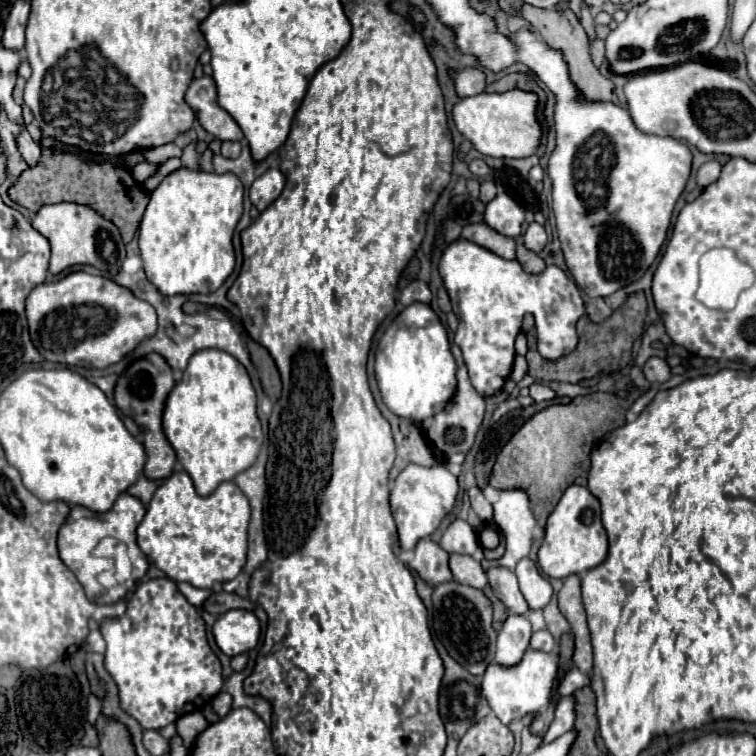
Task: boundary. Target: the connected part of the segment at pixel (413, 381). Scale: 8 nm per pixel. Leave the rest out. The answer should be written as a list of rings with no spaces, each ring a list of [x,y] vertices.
[[[412,303],[398,313],[378,343],[374,371],[386,407],[398,417],[420,423],[446,407],[456,391],[456,361],[450,353],[446,329],[430,305]]]

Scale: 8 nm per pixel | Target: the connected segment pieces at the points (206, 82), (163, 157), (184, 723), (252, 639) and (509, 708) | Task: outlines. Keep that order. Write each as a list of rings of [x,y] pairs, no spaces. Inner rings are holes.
[[[212,77],[192,79],[186,91],[186,103],[192,107],[200,125],[220,141],[242,141],[244,133],[238,123],[216,103],[216,85]]]
[[[168,143],[168,145],[162,145],[162,147],[154,147],[154,149],[148,149],[144,151],[144,157],[146,161],[150,163],[166,163],[170,157],[180,157],[182,155],[182,149],[176,147],[174,143]]]
[[[190,713],[190,715],[182,715],[182,719],[178,719],[176,725],[178,725],[178,735],[186,743],[186,749],[192,751],[196,737],[208,727],[208,721],[204,719],[202,713]]]
[[[232,609],[216,619],[212,631],[222,653],[228,657],[234,657],[258,645],[260,621],[252,611]]]
[[[528,649],[524,659],[514,667],[500,667],[492,663],[482,677],[482,695],[486,697],[494,715],[508,725],[524,715],[540,713],[552,703],[552,689],[558,675],[558,653],[544,653]]]

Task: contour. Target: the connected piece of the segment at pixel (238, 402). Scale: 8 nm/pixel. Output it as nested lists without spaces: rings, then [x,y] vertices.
[[[206,349],[194,353],[190,357],[182,381],[168,395],[164,407],[164,433],[172,443],[172,447],[176,449],[178,461],[182,463],[184,471],[194,481],[198,495],[210,495],[220,483],[232,481],[238,473],[252,467],[262,447],[264,435],[260,419],[256,415],[256,391],[242,363],[238,363],[238,359],[218,349]]]

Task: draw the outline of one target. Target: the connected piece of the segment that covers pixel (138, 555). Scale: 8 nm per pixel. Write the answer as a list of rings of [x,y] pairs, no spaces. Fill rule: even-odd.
[[[122,493],[122,495],[116,499],[114,507],[112,507],[110,511],[106,511],[106,513],[96,513],[96,511],[90,511],[90,509],[86,509],[86,507],[80,507],[80,505],[74,505],[74,507],[72,507],[66,523],[60,527],[60,533],[58,533],[58,551],[60,551],[60,559],[64,561],[64,565],[66,565],[66,567],[76,575],[76,579],[82,583],[82,587],[84,587],[84,591],[86,591],[86,597],[88,597],[90,601],[94,601],[94,603],[116,603],[116,601],[120,601],[120,599],[130,591],[130,587],[132,587],[136,581],[140,581],[140,579],[144,577],[144,573],[146,573],[146,569],[148,569],[148,559],[146,559],[146,555],[140,551],[140,547],[138,547],[138,543],[136,543],[136,527],[138,527],[138,523],[142,521],[144,513],[146,513],[146,507],[140,503],[140,499],[136,499],[136,497],[128,495],[128,493]],[[104,537],[122,539],[122,541],[126,543],[126,547],[128,547],[128,557],[130,557],[132,567],[134,567],[130,581],[124,581],[122,585],[110,587],[110,589],[108,589],[108,597],[104,597],[104,595],[106,595],[106,589],[98,583],[96,575],[98,575],[100,571],[108,569],[112,563],[110,563],[108,559],[96,559],[96,557],[90,555],[90,551],[94,549],[94,545],[96,545],[100,539],[104,539]]]

